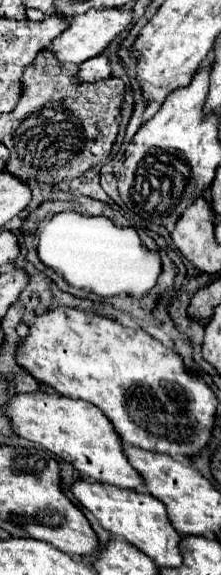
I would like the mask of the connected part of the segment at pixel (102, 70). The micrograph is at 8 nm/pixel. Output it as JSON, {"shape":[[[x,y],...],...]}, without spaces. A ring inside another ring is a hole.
{"shape":[[[97,55],[93,59],[83,61],[83,65],[79,65],[77,81],[81,81],[81,83],[95,83],[99,79],[107,79],[109,73],[111,73],[109,59],[105,55]]]}

